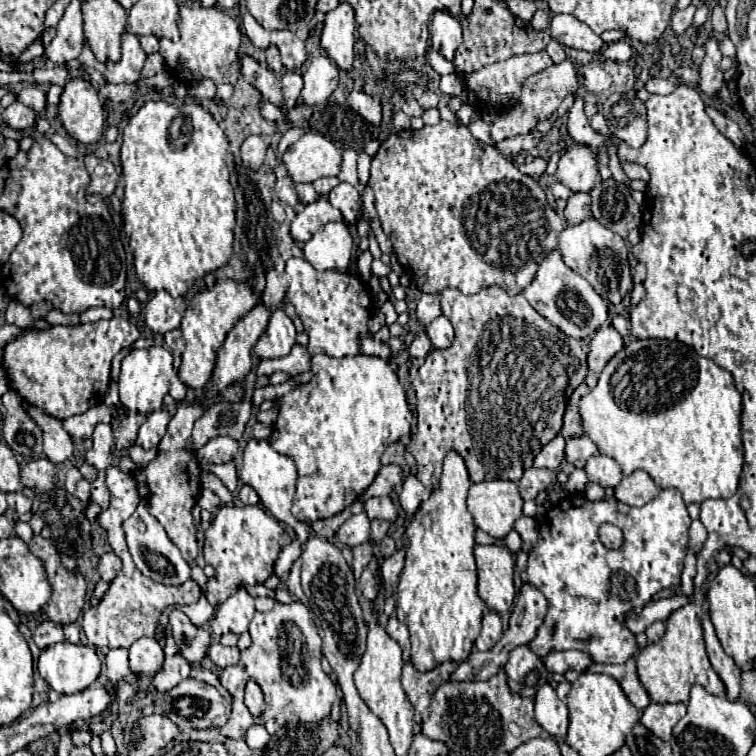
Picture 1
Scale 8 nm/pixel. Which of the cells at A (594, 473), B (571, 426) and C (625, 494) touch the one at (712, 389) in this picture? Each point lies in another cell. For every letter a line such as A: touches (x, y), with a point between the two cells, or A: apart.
A: touches (615, 460)
B: touches (578, 405)
C: touches (646, 473)

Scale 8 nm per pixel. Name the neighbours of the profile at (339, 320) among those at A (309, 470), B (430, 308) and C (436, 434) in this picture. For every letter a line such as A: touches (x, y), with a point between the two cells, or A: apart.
A: touches (336, 357)
B: apart
C: apart

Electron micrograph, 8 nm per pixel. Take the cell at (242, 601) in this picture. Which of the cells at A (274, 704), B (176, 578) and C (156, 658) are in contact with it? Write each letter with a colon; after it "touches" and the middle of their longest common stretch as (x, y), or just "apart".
A: touches (250, 621)
B: apart
C: apart

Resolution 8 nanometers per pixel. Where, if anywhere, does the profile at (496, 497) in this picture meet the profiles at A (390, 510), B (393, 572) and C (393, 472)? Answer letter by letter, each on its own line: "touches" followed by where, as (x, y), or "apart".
A: apart
B: apart
C: apart

